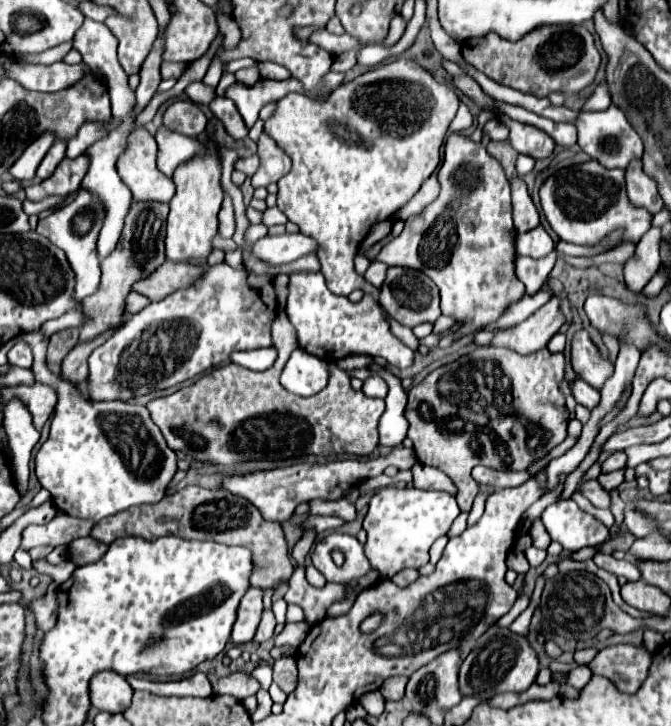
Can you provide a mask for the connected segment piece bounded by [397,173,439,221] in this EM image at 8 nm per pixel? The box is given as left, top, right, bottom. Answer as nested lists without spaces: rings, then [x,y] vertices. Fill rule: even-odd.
[[[433,173],[423,185],[421,189],[415,193],[415,197],[397,211],[397,219],[403,219],[407,221],[409,217],[413,217],[415,213],[421,213],[431,201],[435,201],[435,195],[439,195],[439,181],[437,181],[437,175]]]

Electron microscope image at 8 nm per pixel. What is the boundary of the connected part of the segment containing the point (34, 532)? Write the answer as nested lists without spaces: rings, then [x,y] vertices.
[[[67,513],[53,517],[47,525],[29,525],[23,531],[21,549],[29,551],[37,545],[69,545],[77,537],[87,537],[95,523],[87,519],[77,519]]]

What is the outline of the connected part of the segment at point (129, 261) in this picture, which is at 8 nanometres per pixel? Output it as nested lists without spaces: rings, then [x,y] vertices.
[[[133,203],[131,205],[131,211],[125,219],[125,229],[121,233],[121,239],[115,247],[115,251],[101,261],[101,285],[99,285],[99,291],[95,295],[89,295],[81,301],[81,311],[83,311],[83,325],[79,329],[79,343],[85,343],[85,341],[91,341],[95,339],[97,335],[105,333],[105,331],[111,331],[111,329],[117,329],[121,323],[123,323],[123,315],[125,315],[125,299],[127,295],[131,293],[133,285],[137,281],[141,281],[143,277],[149,277],[163,261],[165,261],[165,219],[169,215],[169,205],[165,203]]]

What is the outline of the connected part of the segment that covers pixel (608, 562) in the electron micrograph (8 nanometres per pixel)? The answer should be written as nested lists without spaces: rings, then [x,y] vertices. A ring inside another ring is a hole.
[[[597,553],[593,559],[595,559],[595,563],[601,569],[605,569],[605,571],[617,575],[617,577],[623,575],[623,577],[627,577],[627,581],[639,581],[641,579],[641,573],[639,573],[639,569],[637,569],[635,563],[619,561],[619,559],[615,559],[611,555],[603,555],[603,553]]]

